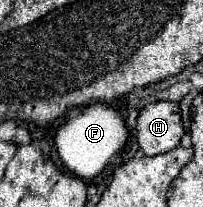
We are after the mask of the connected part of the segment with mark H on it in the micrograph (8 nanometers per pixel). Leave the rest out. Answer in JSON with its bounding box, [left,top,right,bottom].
[137,101,183,157]

